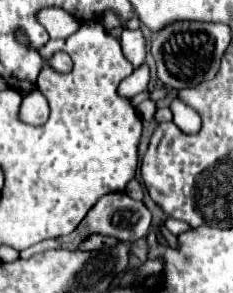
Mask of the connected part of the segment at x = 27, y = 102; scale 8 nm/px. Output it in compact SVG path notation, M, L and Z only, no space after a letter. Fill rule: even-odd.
M37 89L29 95L23 97L21 109L19 109L19 119L27 125L43 125L49 117L49 105L47 99L43 97L43 93L39 93Z

